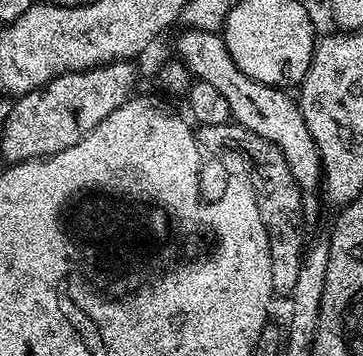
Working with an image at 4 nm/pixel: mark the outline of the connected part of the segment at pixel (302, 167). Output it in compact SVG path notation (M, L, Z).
M185 28L183 32L176 37L175 56L184 62L193 78L211 83L217 91L222 91L223 97L230 103L233 122L254 131L254 135L262 135L262 139L270 139L270 143L274 143L274 147L278 147L278 151L286 155L286 163L290 163L294 179L300 184L301 190L308 191L304 193L304 216L312 219L320 205L322 206L321 198L317 194L316 198L308 190L321 188L320 156L318 147L302 119L297 98L293 94L291 97L288 94L291 92L283 88L258 83L250 79L250 75L240 71L219 32L191 28Z

